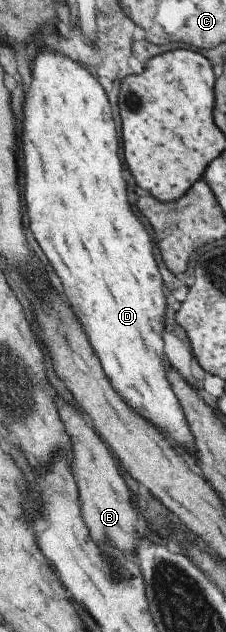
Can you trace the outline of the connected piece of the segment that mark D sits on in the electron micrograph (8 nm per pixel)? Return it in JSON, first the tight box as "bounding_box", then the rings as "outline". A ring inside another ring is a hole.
{"bounding_box":[21,48,193,450],"outline":[[[43,48],[35,56],[35,62],[31,68],[31,86],[25,94],[25,104],[23,104],[23,134],[21,134],[21,150],[23,150],[23,162],[25,162],[25,208],[27,208],[27,216],[29,216],[29,228],[35,236],[35,240],[39,242],[41,250],[45,252],[45,258],[49,260],[53,272],[61,280],[63,294],[67,296],[71,308],[75,310],[75,316],[83,324],[87,338],[89,338],[91,346],[95,348],[97,356],[101,358],[103,370],[105,370],[107,378],[111,380],[113,388],[119,390],[119,394],[123,394],[127,404],[133,406],[141,416],[145,416],[151,424],[155,424],[159,430],[169,434],[177,446],[185,446],[185,448],[193,450],[191,432],[187,428],[187,422],[183,418],[179,402],[177,402],[177,398],[175,398],[175,394],[165,378],[165,368],[169,364],[165,354],[163,354],[163,340],[161,340],[163,314],[165,314],[165,294],[163,294],[163,280],[161,280],[161,274],[159,274],[155,258],[153,258],[153,240],[149,234],[145,234],[145,226],[131,212],[131,206],[127,202],[127,194],[125,194],[127,182],[123,178],[123,164],[119,158],[119,138],[117,138],[117,130],[115,130],[115,120],[111,116],[109,98],[96,77],[95,73],[87,70],[86,66],[67,58],[65,54],[61,54],[57,50]]]}

